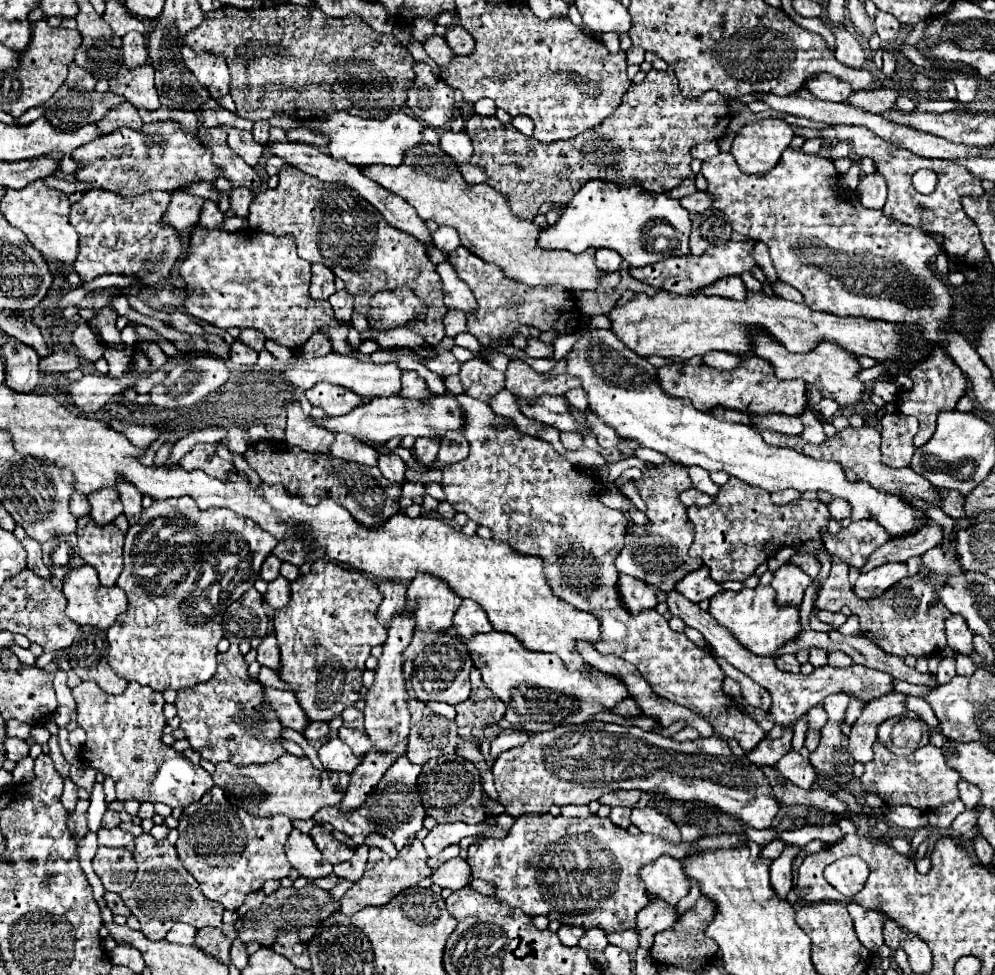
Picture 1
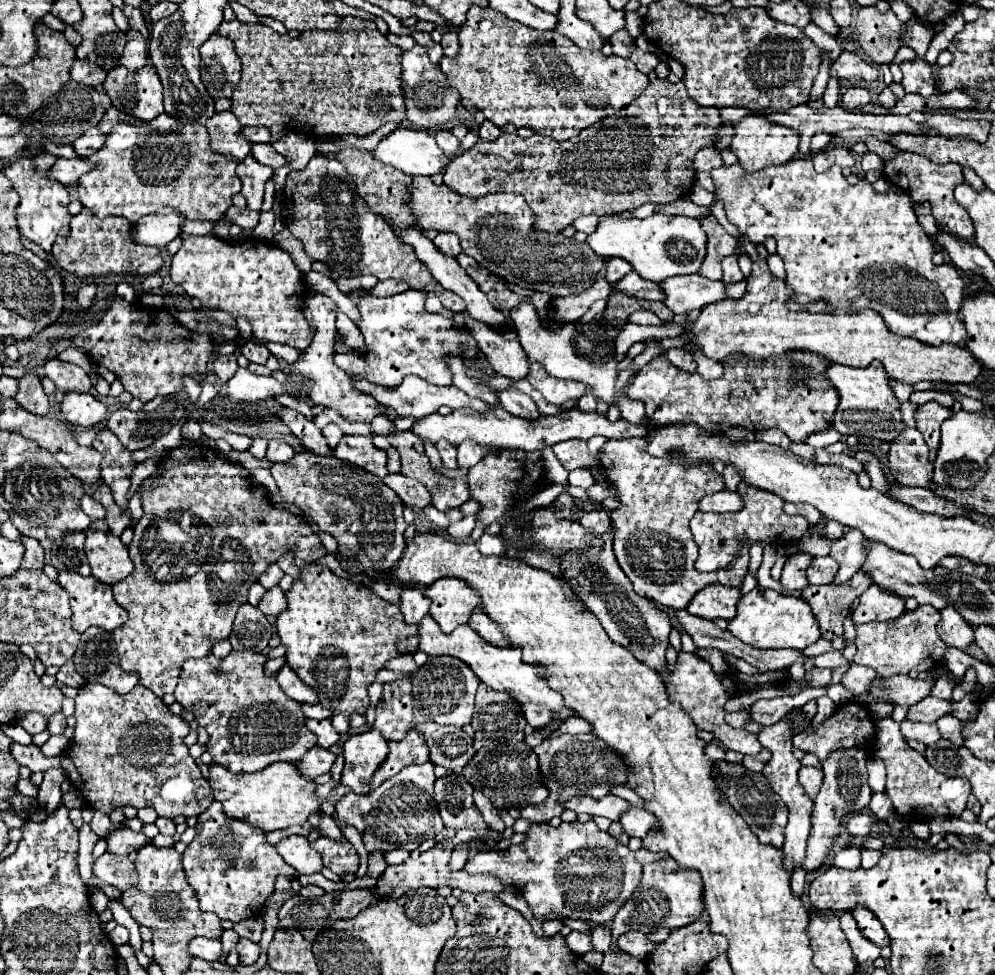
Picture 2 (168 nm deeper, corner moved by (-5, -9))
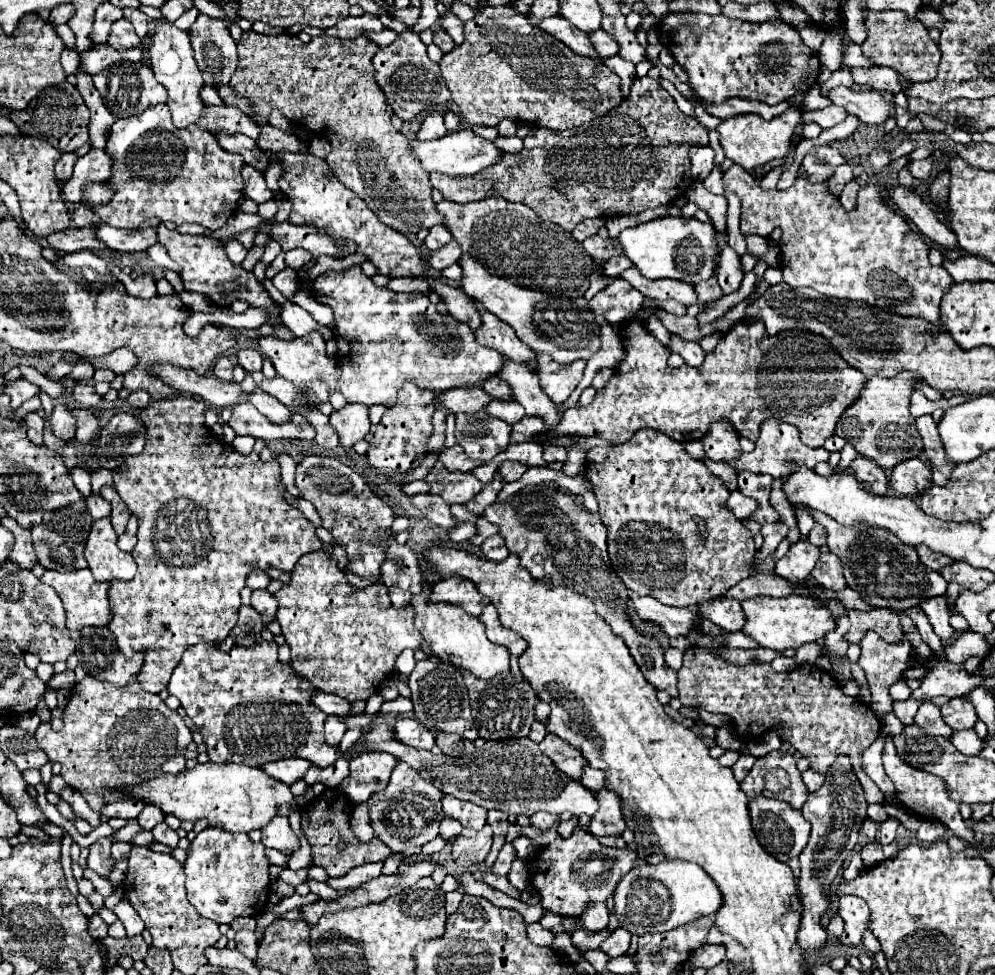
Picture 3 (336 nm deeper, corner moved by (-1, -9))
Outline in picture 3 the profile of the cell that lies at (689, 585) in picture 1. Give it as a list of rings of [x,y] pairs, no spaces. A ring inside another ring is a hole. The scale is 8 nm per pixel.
[[[727,597],[703,601],[697,607],[697,611],[703,619],[709,619],[711,623],[719,625],[725,631],[741,631],[741,625],[745,625],[745,615],[741,613],[741,603],[727,599]]]

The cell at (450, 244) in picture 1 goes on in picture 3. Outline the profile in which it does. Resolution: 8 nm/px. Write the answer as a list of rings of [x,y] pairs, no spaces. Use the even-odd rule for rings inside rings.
[[[435,225],[429,229],[429,235],[425,237],[425,245],[429,251],[437,251],[443,245],[451,241],[451,233],[445,229],[445,225]]]

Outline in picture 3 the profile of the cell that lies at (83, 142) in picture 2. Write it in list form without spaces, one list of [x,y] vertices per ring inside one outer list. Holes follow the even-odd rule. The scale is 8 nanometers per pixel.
[[[63,153],[63,155],[61,155],[61,159],[57,161],[57,165],[55,165],[55,175],[57,175],[59,185],[71,177],[75,159],[77,159],[77,155],[75,155],[75,153]]]

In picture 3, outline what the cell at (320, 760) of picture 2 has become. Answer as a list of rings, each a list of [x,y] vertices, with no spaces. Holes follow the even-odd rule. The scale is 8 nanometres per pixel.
[[[291,757],[289,761],[275,761],[273,765],[263,765],[261,769],[265,769],[265,773],[269,773],[271,777],[277,777],[277,781],[285,781],[287,785],[291,785],[297,779],[303,779],[311,765],[313,765],[311,761]]]

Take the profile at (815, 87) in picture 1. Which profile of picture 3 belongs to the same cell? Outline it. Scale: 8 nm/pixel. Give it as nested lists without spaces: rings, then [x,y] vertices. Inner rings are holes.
[[[835,87],[829,93],[831,103],[845,107],[847,113],[857,115],[867,125],[881,125],[887,117],[895,115],[895,105],[883,101],[877,91],[851,91],[847,87]]]

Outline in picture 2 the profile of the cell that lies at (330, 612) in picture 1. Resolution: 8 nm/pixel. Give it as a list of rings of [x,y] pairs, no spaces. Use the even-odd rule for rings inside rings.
[[[319,563],[305,565],[301,579],[285,595],[287,609],[277,617],[277,633],[287,647],[285,657],[291,669],[319,693],[321,705],[335,715],[365,713],[369,707],[367,687],[391,657],[409,653],[397,649],[397,641],[413,635],[413,625],[407,627],[399,607],[381,601],[367,585],[339,579]]]

